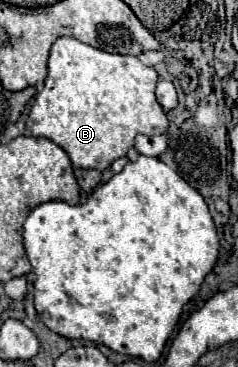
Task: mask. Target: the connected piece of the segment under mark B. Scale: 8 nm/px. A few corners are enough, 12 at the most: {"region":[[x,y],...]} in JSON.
{"region":[[59,38],[27,128],[105,170],[163,134],[157,72]]}

